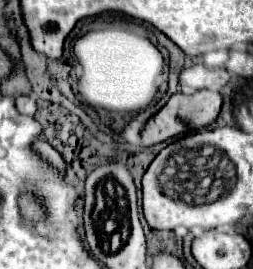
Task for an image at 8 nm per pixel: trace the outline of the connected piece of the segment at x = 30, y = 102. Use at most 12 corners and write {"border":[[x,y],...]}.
{"border":[[18,97],[16,109],[22,115],[36,113],[36,101],[32,97]]}

